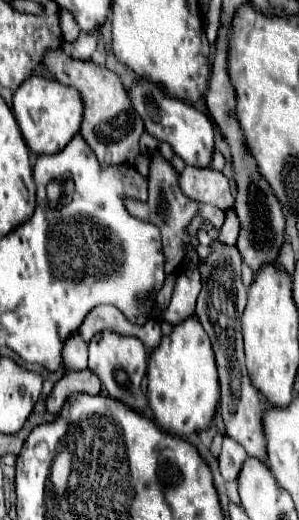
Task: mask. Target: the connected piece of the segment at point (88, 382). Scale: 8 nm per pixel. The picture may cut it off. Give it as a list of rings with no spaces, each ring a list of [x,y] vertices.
[[[68,370],[54,386],[52,394],[46,400],[46,410],[52,414],[58,414],[66,402],[66,398],[70,394],[76,392],[86,392],[86,394],[100,394],[102,392],[102,382],[98,376],[94,376],[94,372],[90,370]]]

